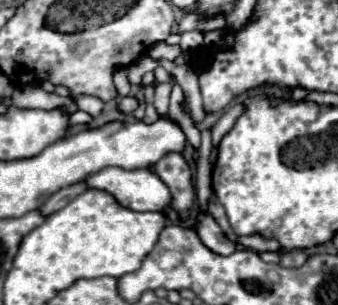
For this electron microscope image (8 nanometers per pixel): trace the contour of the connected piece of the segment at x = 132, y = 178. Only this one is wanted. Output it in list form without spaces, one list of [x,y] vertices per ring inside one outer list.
[[[110,166],[86,176],[84,182],[92,190],[104,190],[112,194],[120,206],[136,212],[160,212],[172,200],[168,186],[146,168],[124,170]]]

